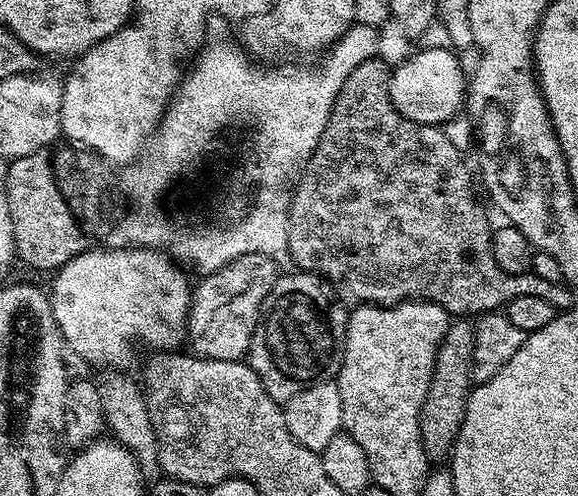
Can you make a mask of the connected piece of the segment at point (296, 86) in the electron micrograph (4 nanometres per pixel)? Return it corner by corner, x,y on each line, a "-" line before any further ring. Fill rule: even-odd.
351,28
324,55
322,66
252,66
250,55
236,41
210,41
196,55
192,63
193,71
186,73
181,79
176,95
161,117
157,125
161,138
157,138
157,158
165,158
165,166
161,170
173,170
173,174
182,171
198,161
207,148
213,146
214,133
221,127
241,123
255,123
258,135
257,154
255,160
249,163
245,181
252,193
252,202
245,211
240,213
238,226
232,225
213,234
221,234
221,242
217,242
216,260
195,260
191,266
198,270
198,275
213,274
227,263
248,254
262,254
274,260
284,259
289,253
289,200
290,195
281,189
289,177
292,179
309,161
313,150
319,144
321,134
327,128
327,120
331,116
331,108
339,96
339,88
343,88
343,80
363,64
363,60
374,57
375,34
369,28

